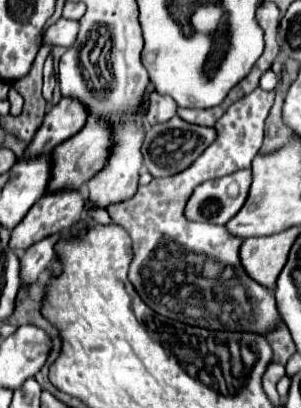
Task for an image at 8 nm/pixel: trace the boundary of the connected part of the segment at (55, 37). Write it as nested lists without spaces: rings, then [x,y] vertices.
[[[59,18],[41,36],[41,46],[65,46],[65,48],[69,48],[77,36],[77,28],[79,28],[77,22]]]

